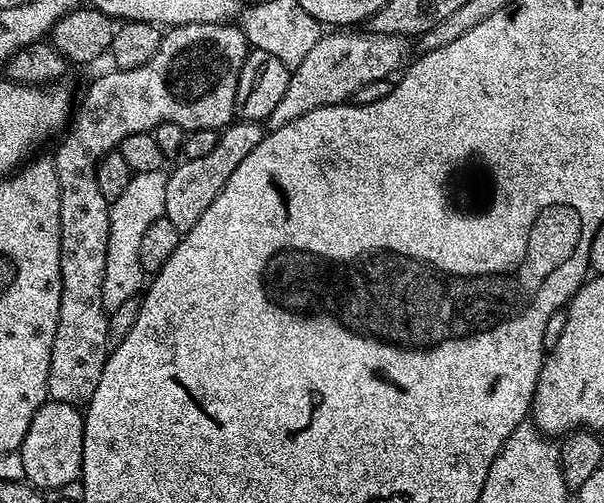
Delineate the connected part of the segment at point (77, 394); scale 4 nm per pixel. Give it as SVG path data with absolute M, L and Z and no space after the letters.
M218 22L217 24L185 24L170 27L157 48L157 56L141 68L121 70L111 68L83 94L83 103L78 103L73 121L62 135L63 143L53 153L57 180L61 184L61 308L57 320L57 336L53 340L49 360L47 392L50 401L64 402L82 407L90 402L97 392L97 380L107 363L108 307L101 300L101 280L105 280L105 260L109 244L109 220L111 208L97 188L97 163L108 152L119 147L125 136L137 132L153 132L163 122L177 124L184 132L209 128L222 131L235 118L237 76L249 53L246 35L238 25Z

